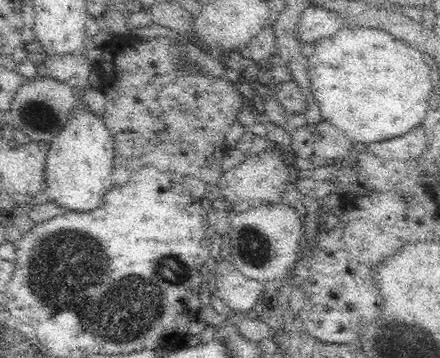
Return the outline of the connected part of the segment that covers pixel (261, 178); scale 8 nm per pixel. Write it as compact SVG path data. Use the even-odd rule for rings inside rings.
M273 144L263 153L245 155L244 161L222 176L217 183L221 199L230 213L231 203L252 201L254 203L281 203L286 182L289 180L288 164L282 159L282 147Z

